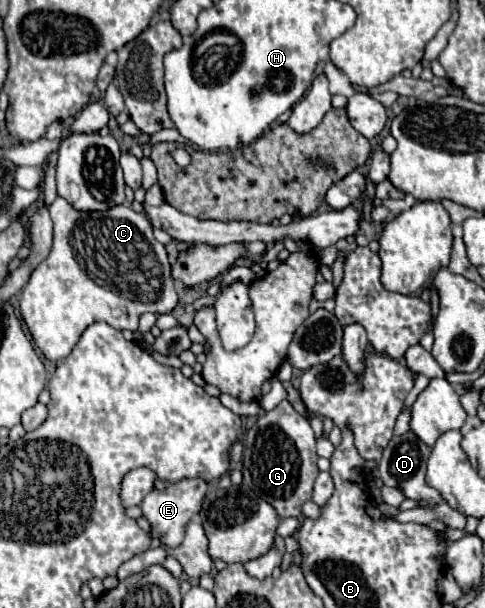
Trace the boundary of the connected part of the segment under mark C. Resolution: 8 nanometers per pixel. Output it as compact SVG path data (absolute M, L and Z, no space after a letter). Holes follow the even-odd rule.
M60 196L48 210L54 222L54 246L50 256L32 272L20 296L22 318L48 360L66 358L92 322L106 322L116 330L136 332L138 318L144 312L166 314L174 310L178 296L168 254L152 236L152 224L144 214L124 204L104 212L78 212ZM120 292L136 296L130 300Z

